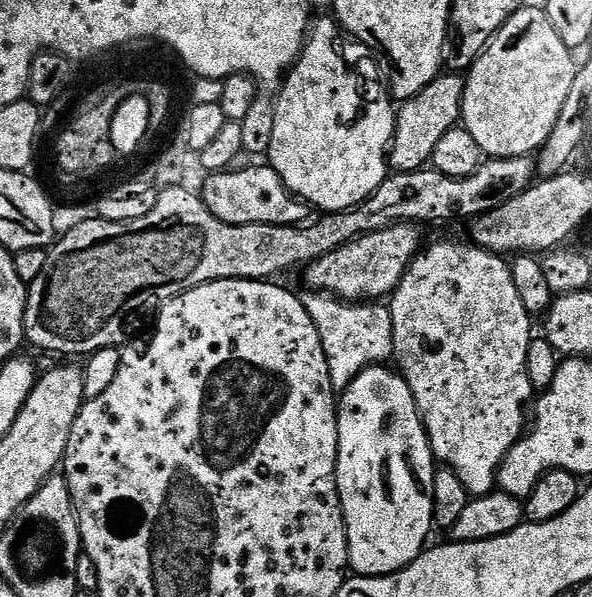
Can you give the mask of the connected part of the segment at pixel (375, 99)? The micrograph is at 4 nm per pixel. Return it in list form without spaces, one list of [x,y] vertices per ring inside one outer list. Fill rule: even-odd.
[[[336,19],[312,25],[305,49],[289,69],[275,100],[275,130],[267,153],[268,167],[281,175],[298,200],[322,213],[338,212],[363,202],[385,181],[389,145],[393,143],[397,108],[383,79],[383,68],[374,49],[349,35]]]

